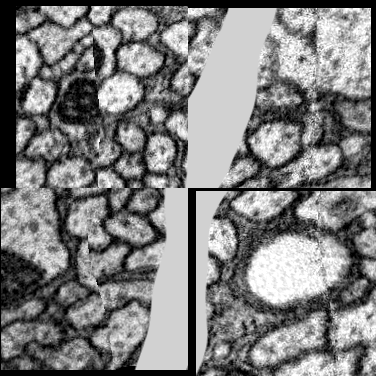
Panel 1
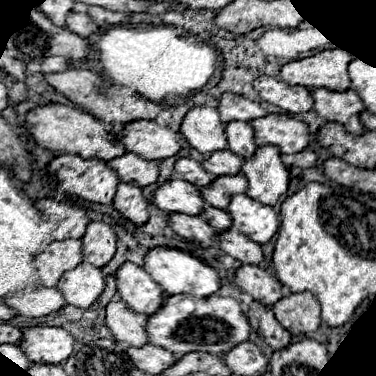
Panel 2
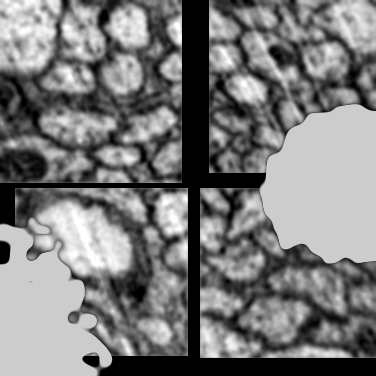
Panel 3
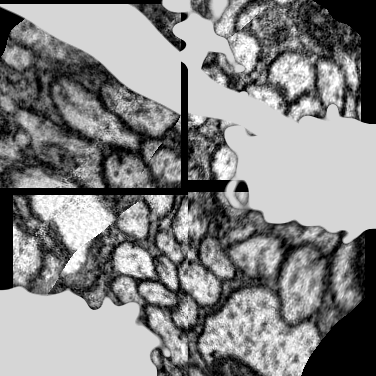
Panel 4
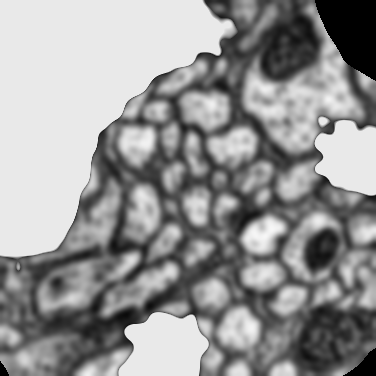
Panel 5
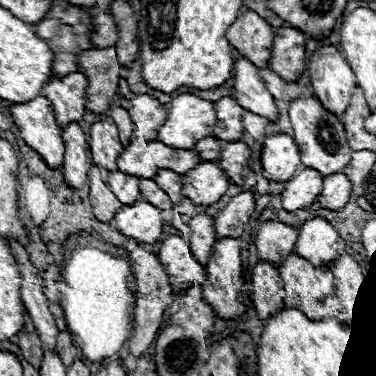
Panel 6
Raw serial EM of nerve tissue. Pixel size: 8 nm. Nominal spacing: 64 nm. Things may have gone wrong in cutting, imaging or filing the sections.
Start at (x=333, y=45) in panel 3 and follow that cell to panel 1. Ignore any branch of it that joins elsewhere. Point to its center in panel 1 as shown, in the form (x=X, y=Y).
(x=42, y=95)

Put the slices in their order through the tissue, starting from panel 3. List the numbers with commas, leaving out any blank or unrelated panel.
3, 6, 5, 2, 4, 1

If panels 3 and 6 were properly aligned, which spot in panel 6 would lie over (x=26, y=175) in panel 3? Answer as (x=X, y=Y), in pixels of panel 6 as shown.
(x=169, y=353)

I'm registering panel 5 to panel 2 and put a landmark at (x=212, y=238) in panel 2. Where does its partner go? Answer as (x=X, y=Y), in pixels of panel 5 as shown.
(x=237, y=193)

